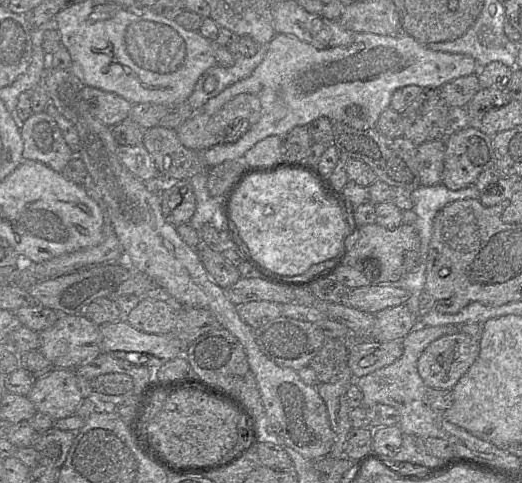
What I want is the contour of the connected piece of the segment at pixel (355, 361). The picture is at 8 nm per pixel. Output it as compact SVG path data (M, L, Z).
M354 340L349 346L348 367L355 378L394 363L403 354L401 341Z

